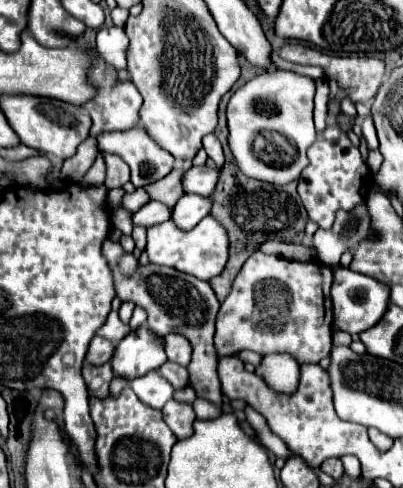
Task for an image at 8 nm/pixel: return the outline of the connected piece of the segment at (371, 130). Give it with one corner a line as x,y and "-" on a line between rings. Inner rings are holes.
366,118
366,120
362,122
362,136
366,138
368,150
378,150
378,138
376,138
376,128
374,128
372,118

